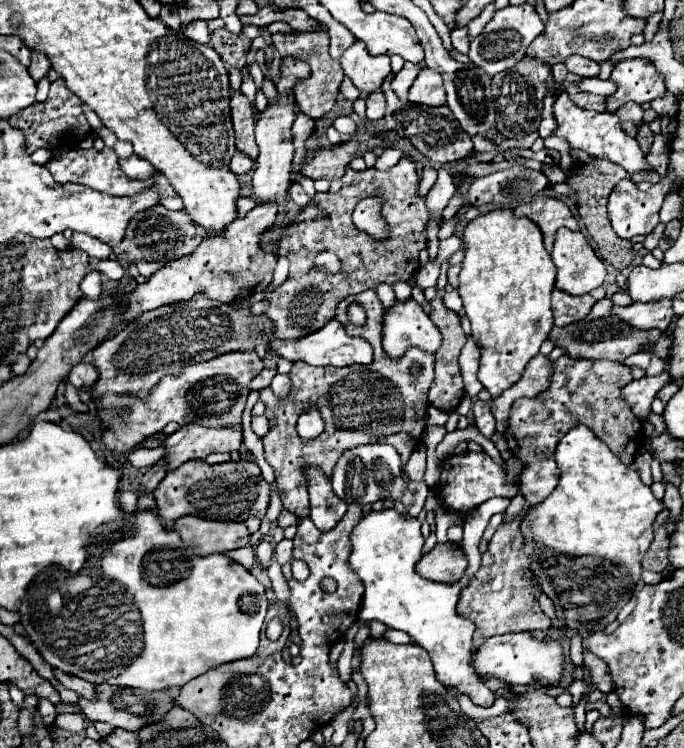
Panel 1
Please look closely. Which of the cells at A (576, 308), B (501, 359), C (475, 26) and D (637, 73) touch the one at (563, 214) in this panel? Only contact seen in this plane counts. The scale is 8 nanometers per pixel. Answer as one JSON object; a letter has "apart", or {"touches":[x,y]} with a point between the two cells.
{"A":"apart","B":{"touches":[536,224]},"C":"apart","D":"apart"}

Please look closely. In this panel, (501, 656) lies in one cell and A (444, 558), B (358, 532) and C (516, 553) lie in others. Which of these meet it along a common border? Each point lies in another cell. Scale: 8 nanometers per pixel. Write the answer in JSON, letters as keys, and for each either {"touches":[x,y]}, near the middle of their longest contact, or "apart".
{"A":"apart","B":{"touches":[474,669]},"C":{"touches":[505,634]}}

